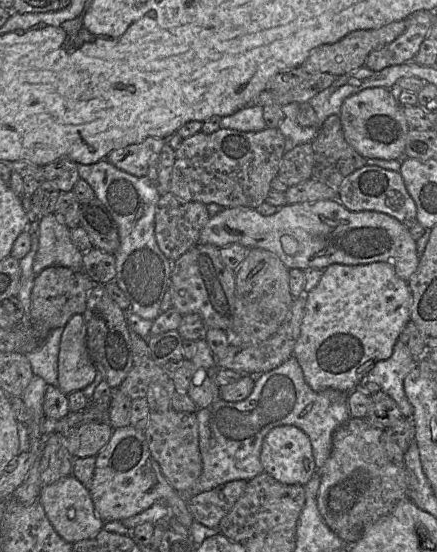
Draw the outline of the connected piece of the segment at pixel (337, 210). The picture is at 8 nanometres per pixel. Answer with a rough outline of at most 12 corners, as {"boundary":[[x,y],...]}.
{"boundary":[[338,198],[271,216],[226,207],[198,243],[237,243],[288,269],[420,261],[405,225]]}

